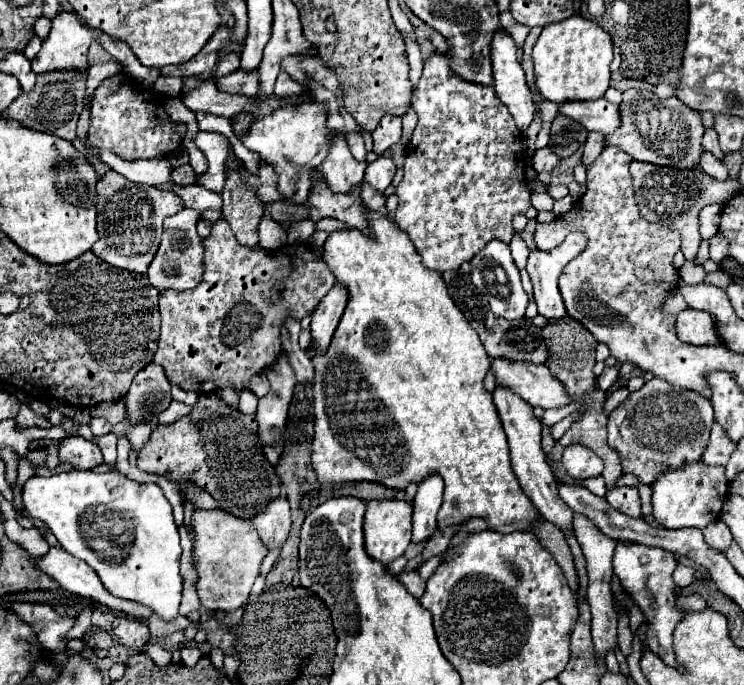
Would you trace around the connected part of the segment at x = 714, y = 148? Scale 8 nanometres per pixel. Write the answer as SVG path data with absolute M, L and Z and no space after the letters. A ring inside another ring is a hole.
M710 127L710 129L706 129L706 131L704 131L704 137L702 137L702 145L704 145L704 149L706 149L706 151L714 153L718 159L722 159L722 157L724 157L722 149L718 147L718 135L716 135L714 127Z

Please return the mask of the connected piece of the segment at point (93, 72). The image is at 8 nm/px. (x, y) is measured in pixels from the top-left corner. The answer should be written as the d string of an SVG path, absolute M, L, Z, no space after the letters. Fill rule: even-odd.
M106 61L106 63L96 63L90 67L90 77L88 77L88 85L86 85L86 99L94 93L94 89L100 85L102 79L106 79L108 75L116 75L120 73L120 63L118 61Z

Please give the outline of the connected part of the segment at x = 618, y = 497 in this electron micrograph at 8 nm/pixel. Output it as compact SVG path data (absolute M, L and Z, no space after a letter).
M616 487L606 493L606 501L628 517L640 517L640 497L636 487Z

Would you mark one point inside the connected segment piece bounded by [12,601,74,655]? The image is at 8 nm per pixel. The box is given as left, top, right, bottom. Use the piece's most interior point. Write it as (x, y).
(50, 628)

